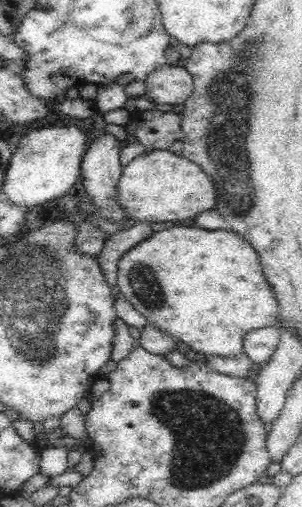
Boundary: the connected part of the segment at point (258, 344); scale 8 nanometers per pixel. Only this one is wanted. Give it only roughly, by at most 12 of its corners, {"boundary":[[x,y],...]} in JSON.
{"boundary":[[264,327],[243,338],[244,354],[265,364],[279,345],[279,329]]}

